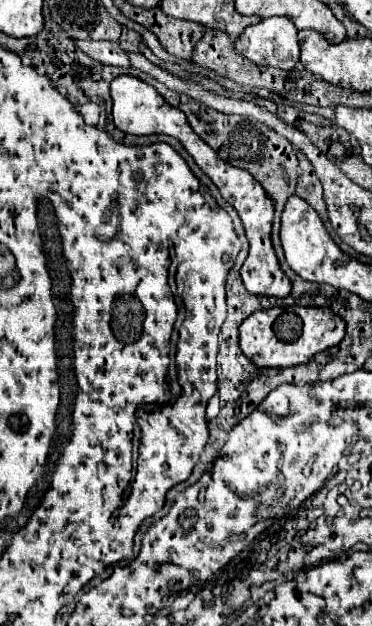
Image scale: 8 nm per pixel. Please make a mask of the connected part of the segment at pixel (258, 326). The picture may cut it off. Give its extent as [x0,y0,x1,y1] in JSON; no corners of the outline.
[240,306,346,368]

